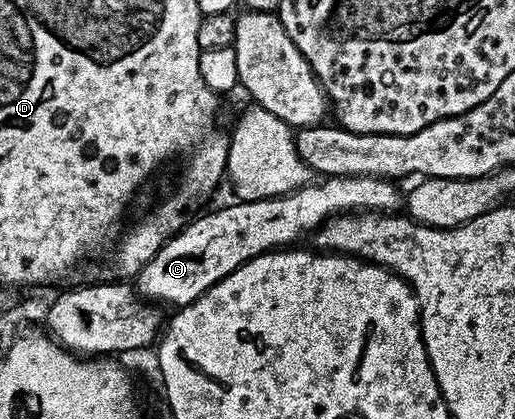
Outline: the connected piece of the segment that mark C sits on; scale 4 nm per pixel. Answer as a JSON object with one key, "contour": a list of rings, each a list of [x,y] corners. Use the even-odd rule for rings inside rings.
{"contour":[[[335,176],[325,177],[318,181],[312,181],[305,187],[297,188],[286,195],[275,196],[272,199],[251,200],[247,202],[233,201],[230,207],[221,207],[210,215],[198,214],[190,218],[189,222],[171,236],[161,246],[159,253],[143,265],[143,269],[135,276],[135,290],[140,298],[146,301],[156,301],[158,304],[174,303],[174,308],[180,309],[189,303],[193,303],[207,289],[214,287],[223,277],[227,277],[239,265],[243,265],[249,259],[257,255],[264,255],[274,249],[285,249],[296,239],[301,239],[305,234],[316,232],[321,224],[328,221],[332,215],[346,213],[360,213],[362,211],[379,211],[393,213],[402,206],[403,195],[397,192],[398,184],[388,179],[376,179],[374,176]]]}

